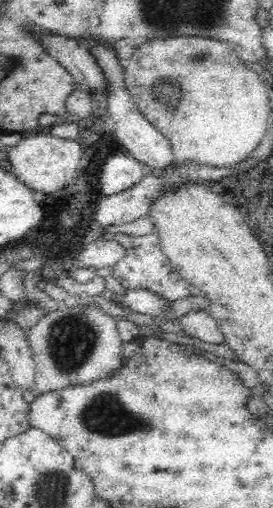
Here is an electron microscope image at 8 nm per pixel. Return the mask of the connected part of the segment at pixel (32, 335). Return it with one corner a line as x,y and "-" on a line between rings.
62,306
56,311
48,312
31,330
27,332
33,360
36,366
35,384
39,393
61,392
77,384
91,384
121,372
124,364
124,341
119,336
115,319
105,314
103,309
88,307
69,309

